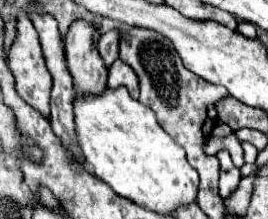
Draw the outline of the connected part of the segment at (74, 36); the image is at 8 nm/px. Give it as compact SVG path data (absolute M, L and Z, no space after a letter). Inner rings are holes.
M76 19L64 37L68 71L74 79L76 91L80 93L100 93L106 87L108 69L96 51L98 41L98 29L84 19Z

